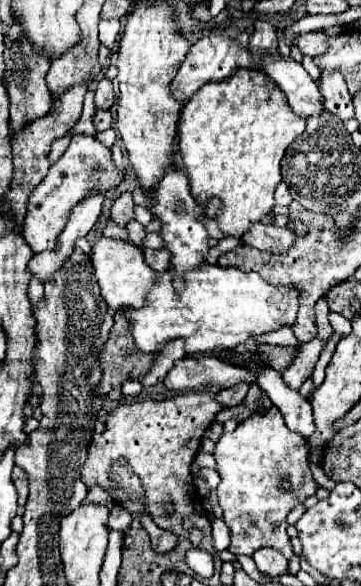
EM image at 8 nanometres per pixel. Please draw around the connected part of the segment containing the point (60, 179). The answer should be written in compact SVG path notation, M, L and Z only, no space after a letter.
M78 134L72 138L64 156L50 166L48 176L38 184L28 200L28 212L24 216L22 234L34 252L52 250L56 246L56 238L66 226L66 220L72 208L84 200L84 196L92 196L94 192L106 194L108 190L116 188L124 180L124 172L118 170L112 162L112 152L108 146L100 144L92 136Z

